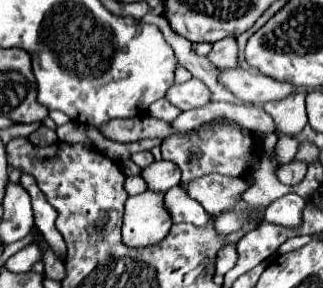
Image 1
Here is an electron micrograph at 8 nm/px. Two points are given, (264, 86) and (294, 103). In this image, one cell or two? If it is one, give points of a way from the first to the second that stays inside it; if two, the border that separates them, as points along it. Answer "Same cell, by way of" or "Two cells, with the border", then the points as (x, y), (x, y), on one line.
Two cells, with the border (263, 107), (263, 104), (266, 104), (267, 102), (283, 100), (283, 98), (286, 98), (287, 96), (289, 96), (289, 94), (294, 94), (296, 92)

